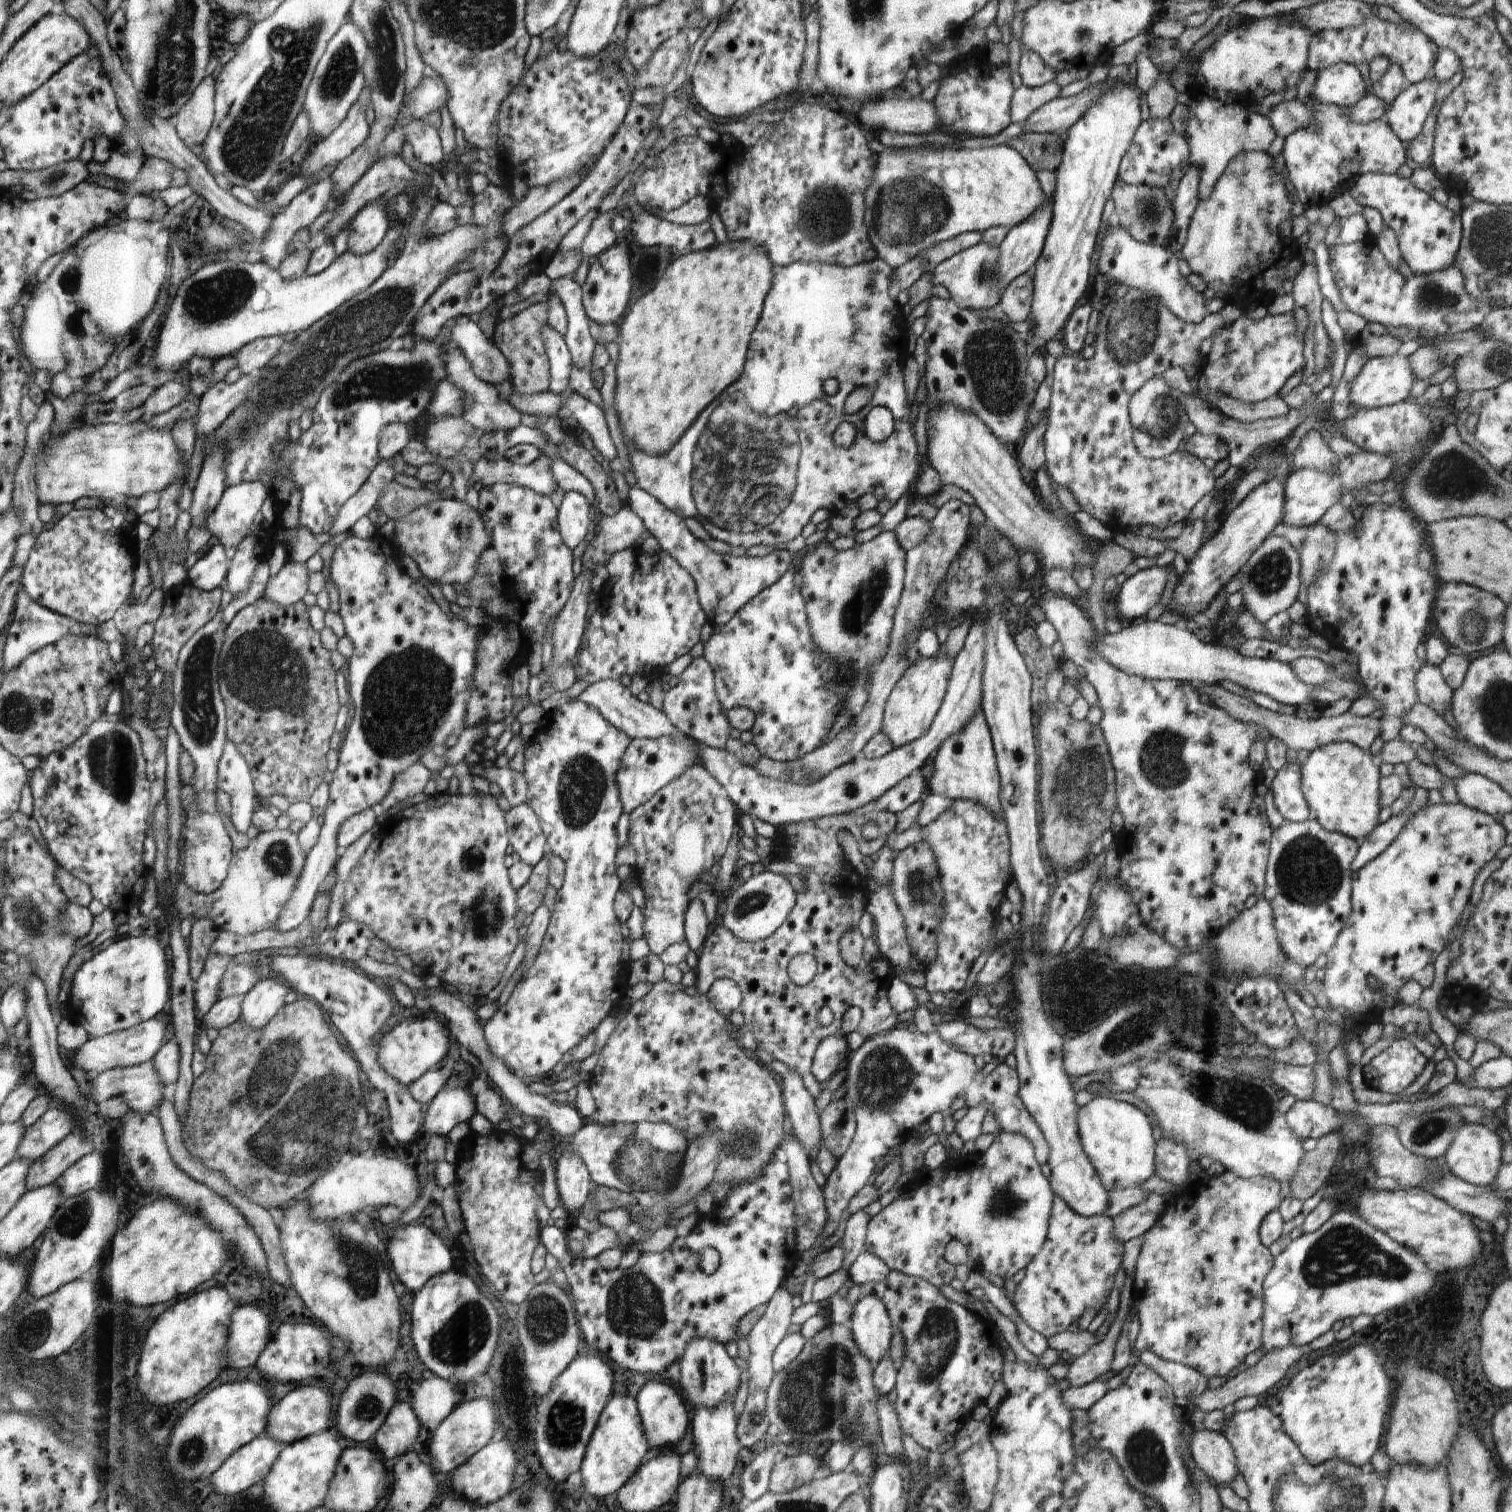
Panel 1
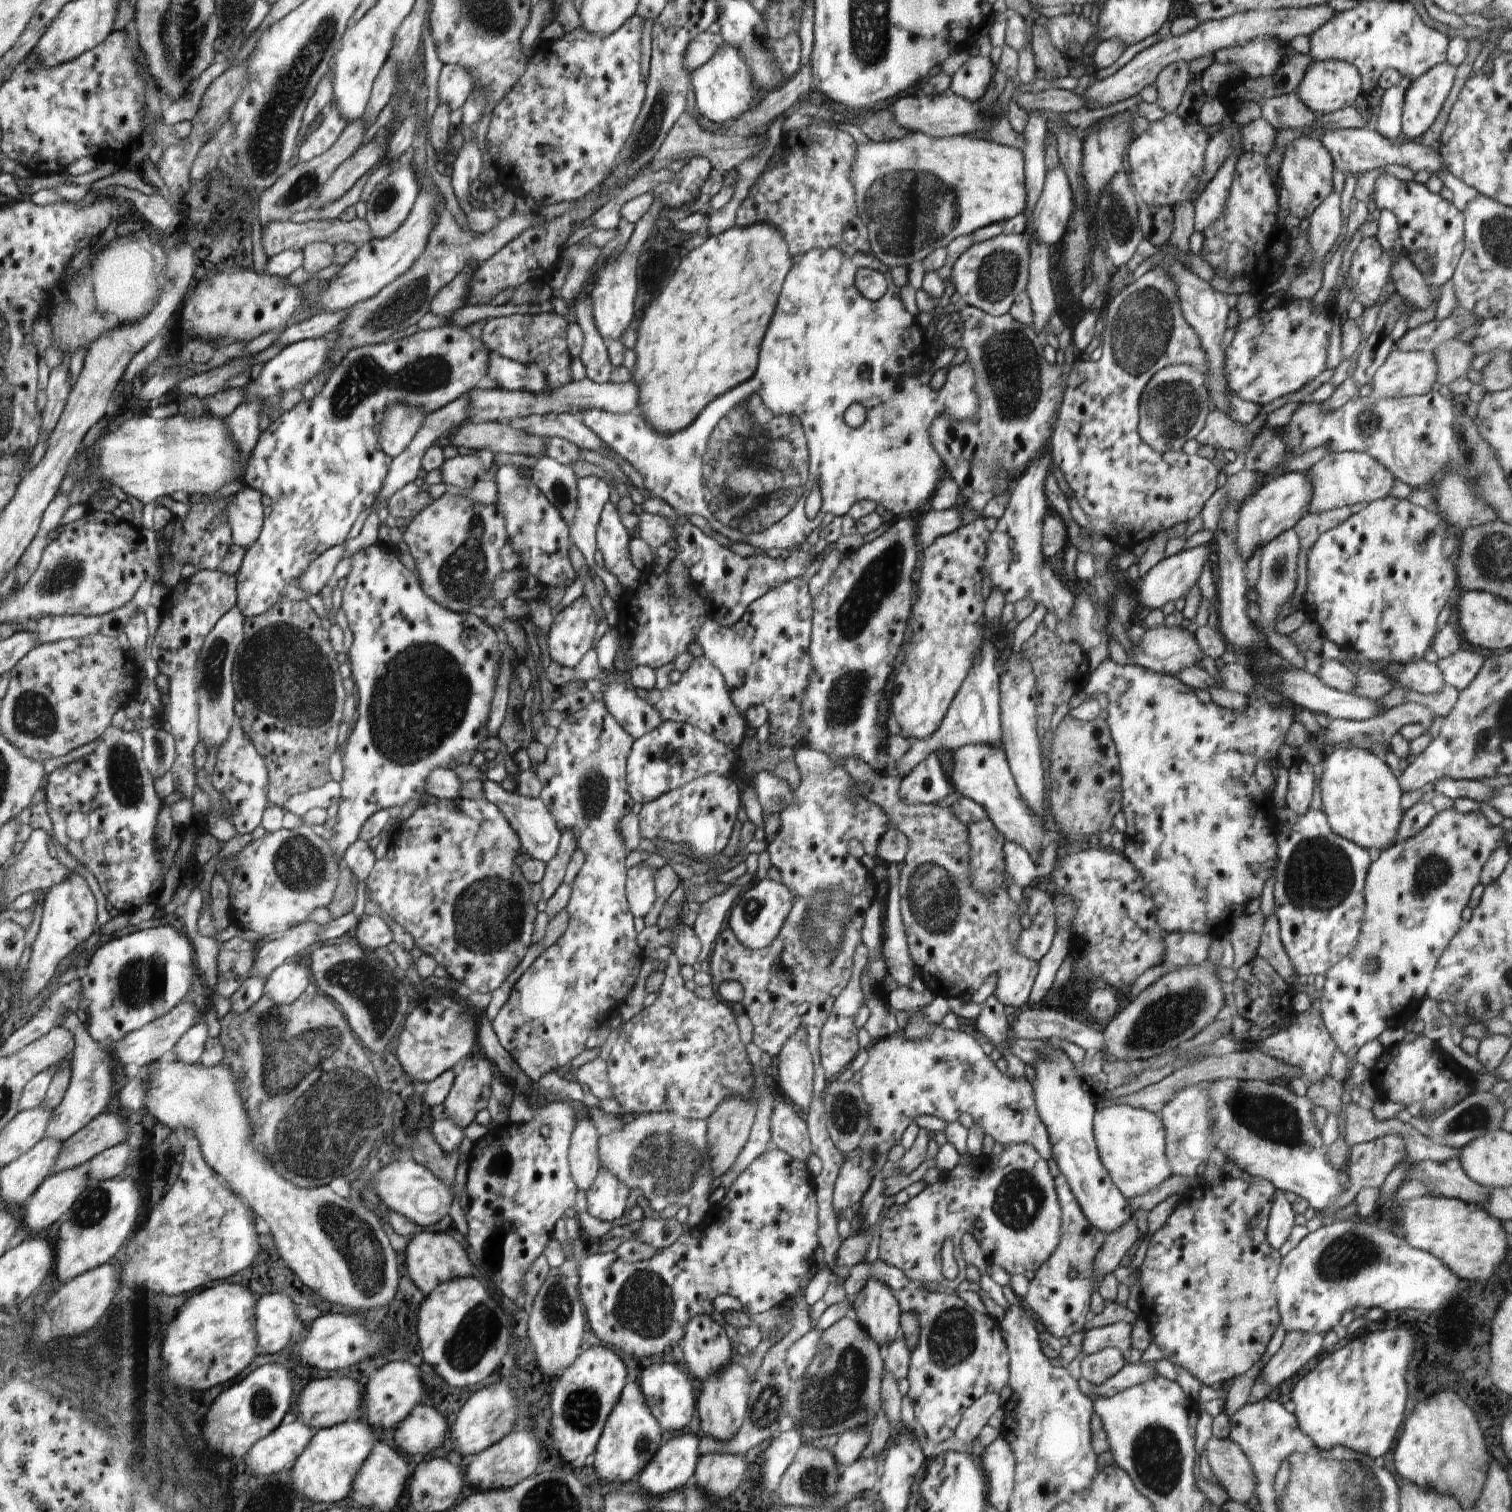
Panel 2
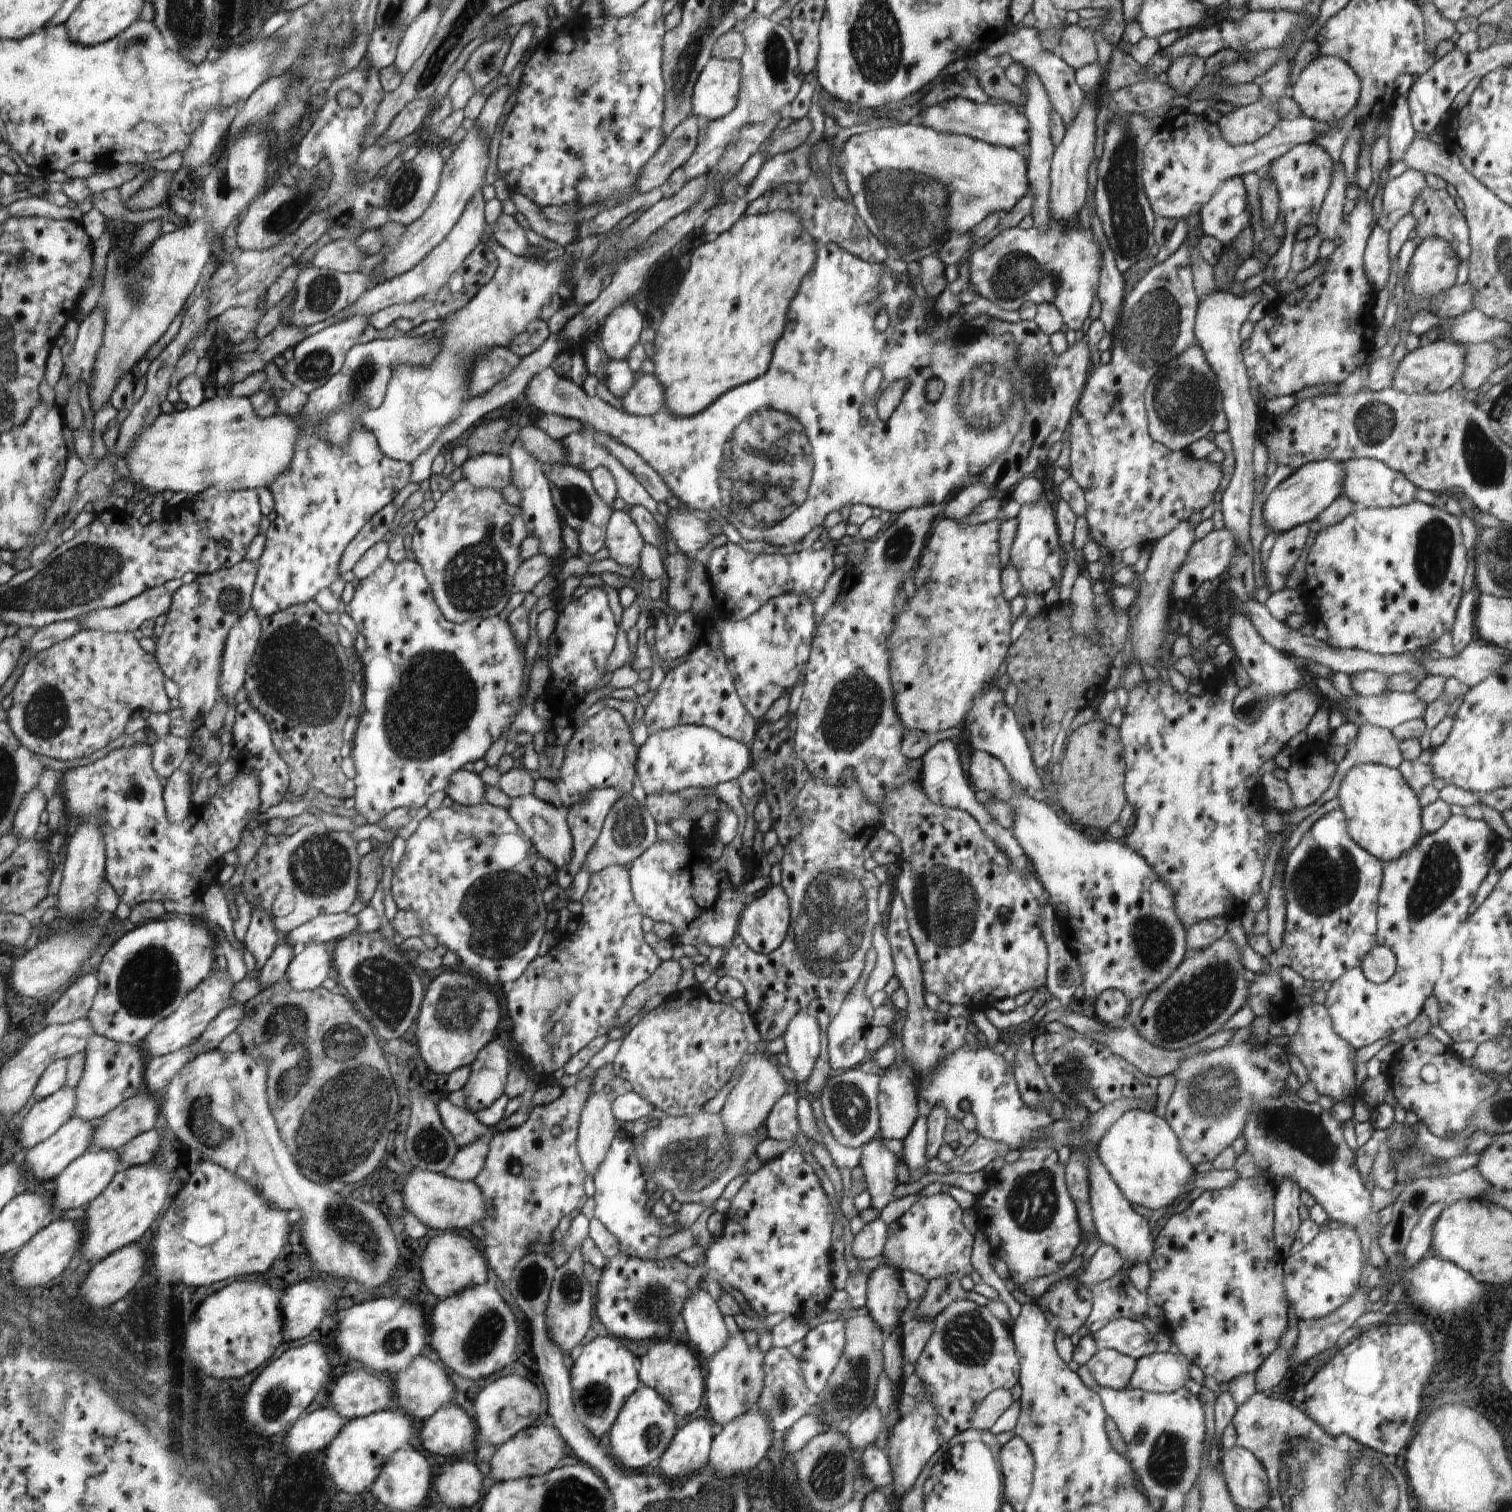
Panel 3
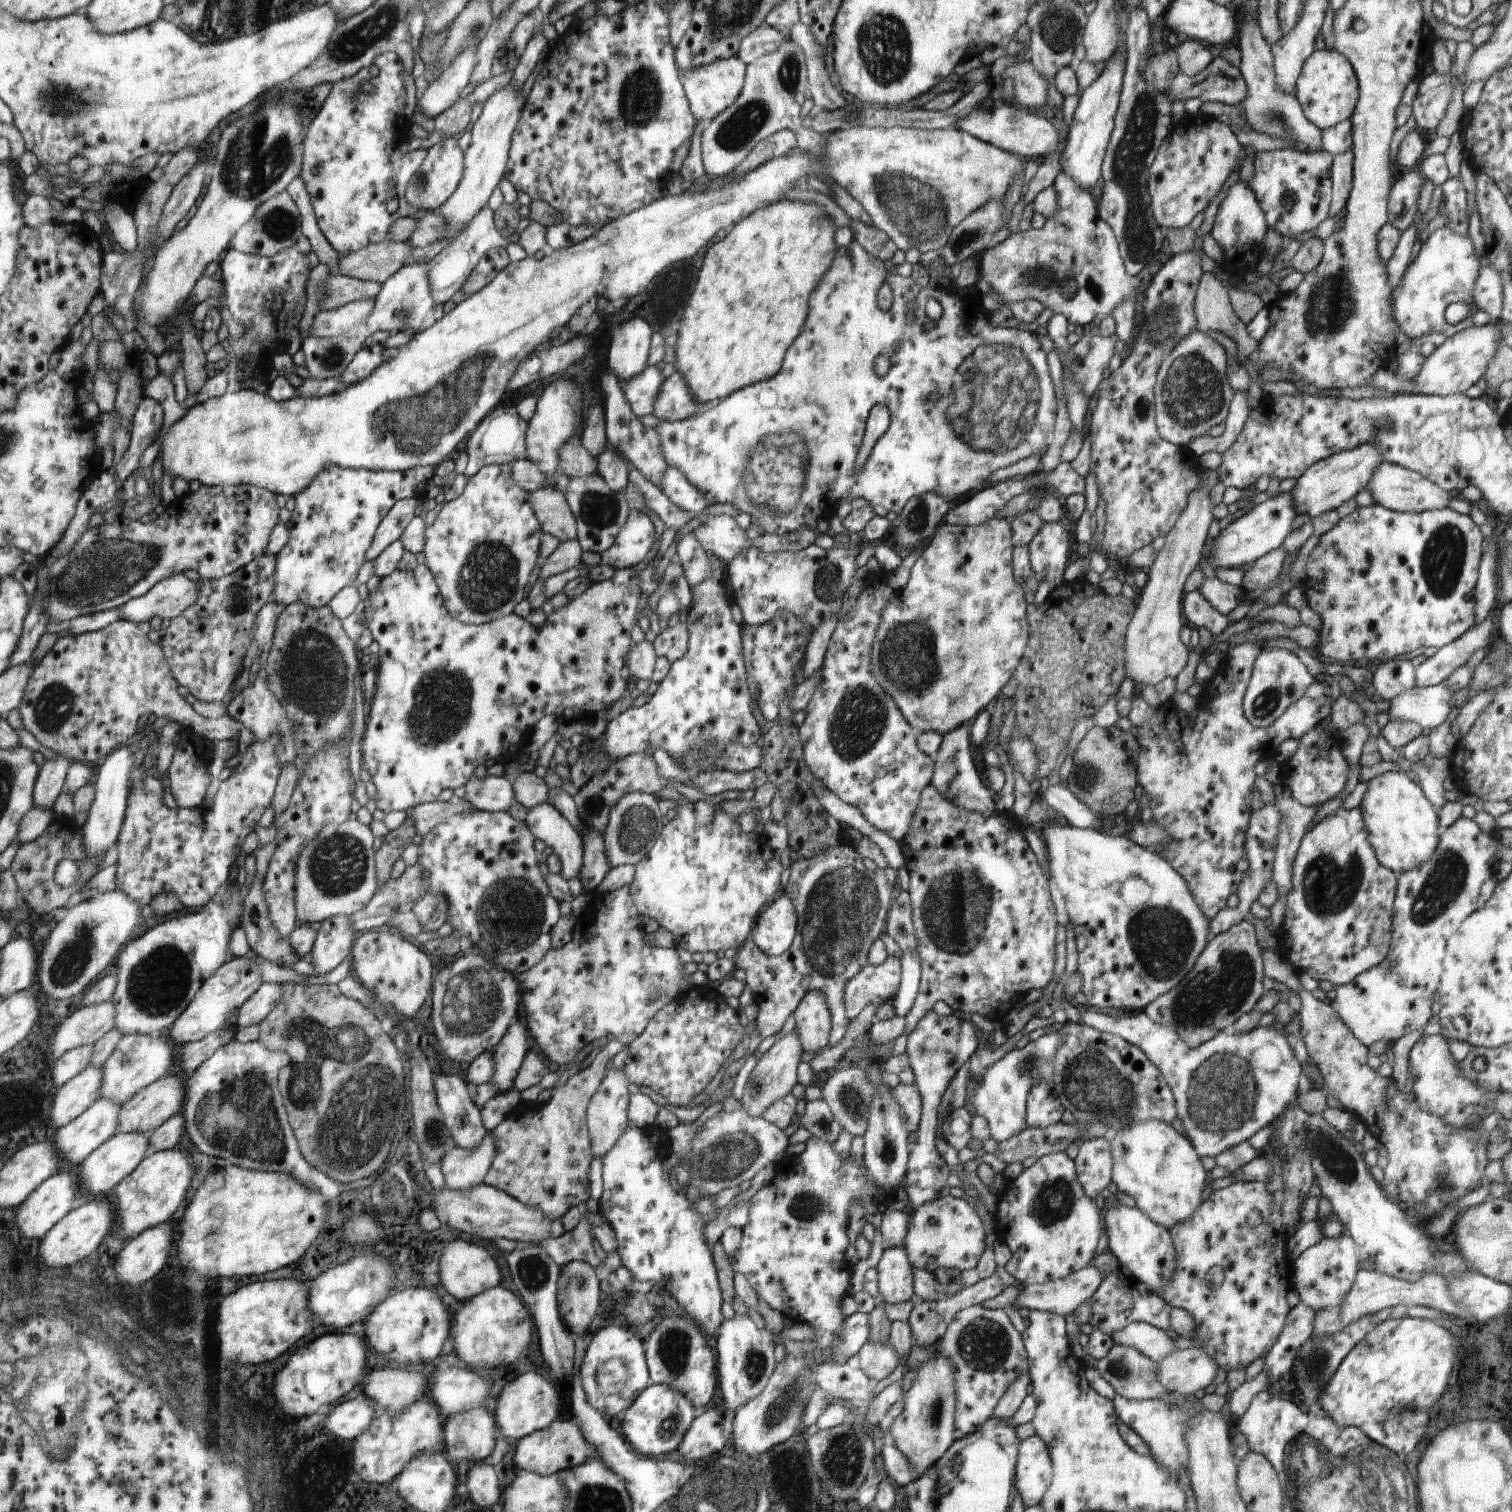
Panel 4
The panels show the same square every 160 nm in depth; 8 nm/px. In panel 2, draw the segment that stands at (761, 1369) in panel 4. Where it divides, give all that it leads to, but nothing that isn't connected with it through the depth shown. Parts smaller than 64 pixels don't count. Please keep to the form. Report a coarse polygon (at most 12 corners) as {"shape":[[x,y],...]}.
{"shape":[[734,1360],[700,1385],[700,1428],[724,1442],[750,1406],[747,1369]]}

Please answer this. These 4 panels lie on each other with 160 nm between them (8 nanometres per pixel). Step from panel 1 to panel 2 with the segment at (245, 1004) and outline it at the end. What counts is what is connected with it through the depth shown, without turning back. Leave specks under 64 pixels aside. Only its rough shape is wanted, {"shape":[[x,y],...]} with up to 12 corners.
{"shape":[[306,962],[277,966],[263,994],[275,1005],[294,1002],[312,982]]}

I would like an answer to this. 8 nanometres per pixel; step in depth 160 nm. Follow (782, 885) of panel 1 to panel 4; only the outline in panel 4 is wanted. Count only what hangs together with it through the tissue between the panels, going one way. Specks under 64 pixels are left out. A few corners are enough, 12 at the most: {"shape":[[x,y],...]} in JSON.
{"shape":[[780,896],[764,910],[751,940],[781,956],[797,938],[798,916]]}

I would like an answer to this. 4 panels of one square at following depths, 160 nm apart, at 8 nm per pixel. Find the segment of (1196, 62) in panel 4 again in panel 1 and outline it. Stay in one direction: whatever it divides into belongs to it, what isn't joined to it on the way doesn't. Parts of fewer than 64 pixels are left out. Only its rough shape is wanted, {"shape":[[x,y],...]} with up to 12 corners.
{"shape":[[1160,73],[1146,93],[1152,119],[1168,119],[1176,90],[1172,73]]}

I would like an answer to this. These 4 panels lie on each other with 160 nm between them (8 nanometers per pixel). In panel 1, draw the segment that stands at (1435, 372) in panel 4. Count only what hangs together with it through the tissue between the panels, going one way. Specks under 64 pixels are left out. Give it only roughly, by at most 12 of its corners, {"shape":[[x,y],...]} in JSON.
{"shape":[[1426,338],[1396,354],[1369,358],[1350,384],[1360,409],[1410,399],[1414,373],[1408,357]]}

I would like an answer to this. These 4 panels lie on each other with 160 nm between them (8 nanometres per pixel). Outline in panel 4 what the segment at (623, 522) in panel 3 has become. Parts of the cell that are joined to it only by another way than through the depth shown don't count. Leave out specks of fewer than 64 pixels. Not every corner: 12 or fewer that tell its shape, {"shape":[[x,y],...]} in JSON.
{"shape":[[632,509],[601,554],[612,568],[635,567],[654,544],[646,513]]}

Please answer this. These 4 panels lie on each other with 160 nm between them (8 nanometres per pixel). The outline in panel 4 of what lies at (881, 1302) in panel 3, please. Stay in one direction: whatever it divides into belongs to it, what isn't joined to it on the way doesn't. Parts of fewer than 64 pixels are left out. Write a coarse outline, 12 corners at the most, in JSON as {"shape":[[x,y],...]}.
{"shape":[[886,1247],[875,1270],[884,1302],[914,1299],[904,1248]]}

